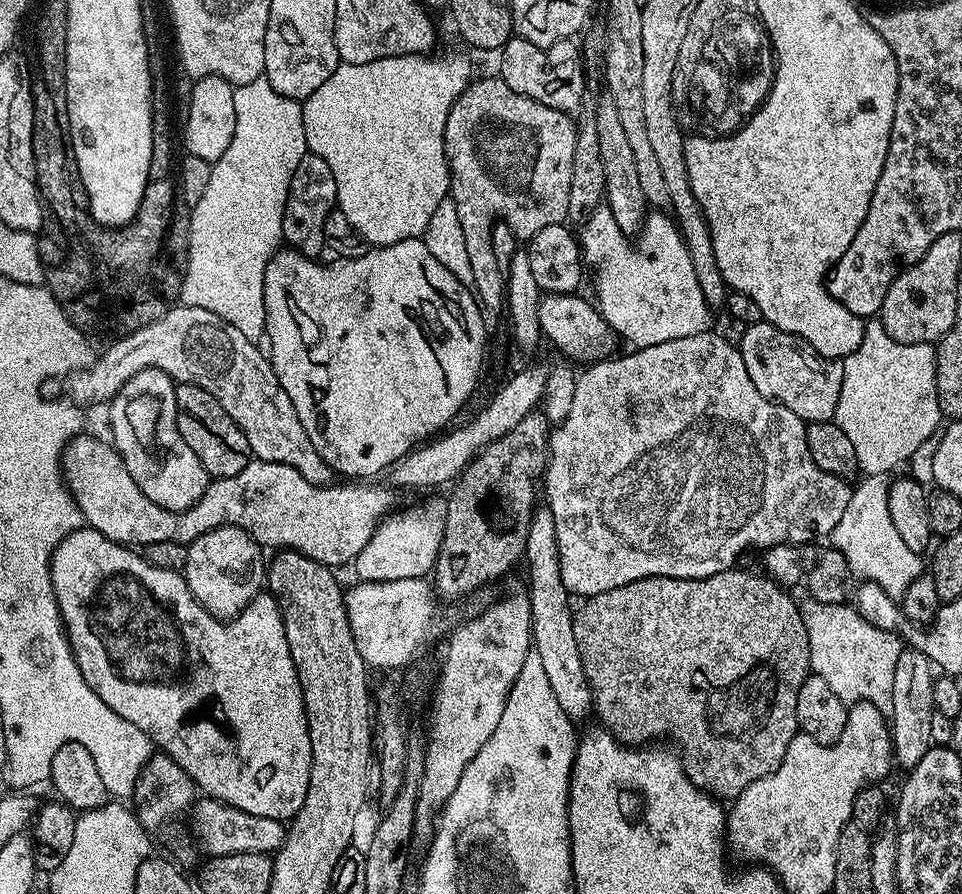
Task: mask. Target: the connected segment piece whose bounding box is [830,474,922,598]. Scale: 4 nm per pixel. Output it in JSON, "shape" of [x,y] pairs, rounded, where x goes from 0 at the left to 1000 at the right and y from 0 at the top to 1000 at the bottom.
{"shape":[[[898,530],[890,539],[881,557],[879,575],[875,575],[875,584],[871,584],[863,601],[864,612],[877,622],[887,645],[895,644],[895,650],[917,655],[921,664],[935,669],[958,642],[957,619],[946,615],[946,611],[938,606],[933,593],[929,593],[923,565],[924,538],[919,532]]]}

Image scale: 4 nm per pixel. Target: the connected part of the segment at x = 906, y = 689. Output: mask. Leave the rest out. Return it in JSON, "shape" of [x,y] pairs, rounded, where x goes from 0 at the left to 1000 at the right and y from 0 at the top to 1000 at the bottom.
{"shape":[[[951,727],[939,730],[931,746],[931,762],[927,773],[927,791],[925,793],[925,818],[927,820],[927,839],[929,850],[940,861],[947,861],[963,848],[969,838],[967,808],[970,806],[971,792],[971,744],[963,736],[963,732]]]}

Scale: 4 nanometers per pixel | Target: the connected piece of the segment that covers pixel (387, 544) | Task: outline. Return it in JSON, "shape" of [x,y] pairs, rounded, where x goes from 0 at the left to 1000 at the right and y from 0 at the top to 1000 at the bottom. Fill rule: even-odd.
{"shape":[[[465,558],[445,559],[442,564],[424,568],[421,573],[404,575],[396,582],[385,606],[370,621],[368,636],[375,650],[417,649],[441,647],[450,639],[453,622],[460,606],[465,577]]]}

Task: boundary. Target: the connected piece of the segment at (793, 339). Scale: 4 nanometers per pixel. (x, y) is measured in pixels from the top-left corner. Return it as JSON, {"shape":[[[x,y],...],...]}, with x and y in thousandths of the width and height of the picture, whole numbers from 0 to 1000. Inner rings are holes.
{"shape":[[[797,360],[779,362],[772,371],[773,377],[767,380],[771,405],[775,405],[780,427],[788,432],[792,442],[817,454],[817,459],[825,459],[825,463],[838,472],[854,472],[868,466],[877,417],[874,404],[857,402],[833,376],[809,369]]]}

